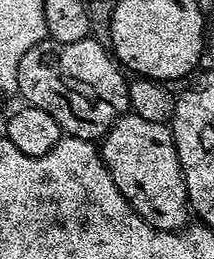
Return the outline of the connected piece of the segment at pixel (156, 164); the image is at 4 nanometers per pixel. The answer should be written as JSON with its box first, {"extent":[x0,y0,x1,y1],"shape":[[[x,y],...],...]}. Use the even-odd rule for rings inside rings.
{"extent":[99,115,191,233],"shape":[[[126,115],[100,138],[99,148],[107,171],[111,171],[111,179],[115,179],[115,187],[119,187],[121,194],[129,200],[130,207],[147,224],[168,233],[176,233],[190,224],[191,206],[185,176],[169,125]]]}

